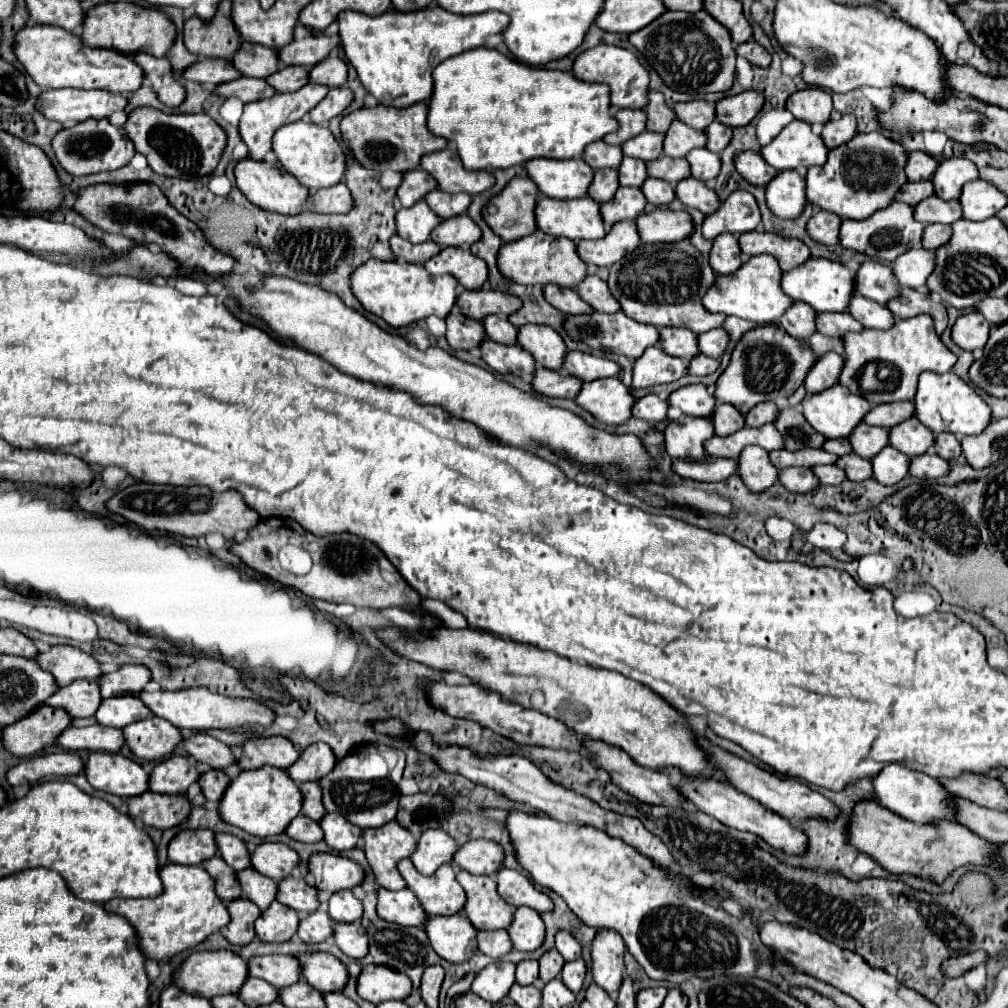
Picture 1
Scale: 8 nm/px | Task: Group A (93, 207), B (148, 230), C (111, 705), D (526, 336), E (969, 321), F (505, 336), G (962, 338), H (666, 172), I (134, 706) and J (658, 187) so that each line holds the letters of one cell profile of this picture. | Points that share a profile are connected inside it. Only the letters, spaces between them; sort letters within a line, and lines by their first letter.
A B
C I
D
E G
F
H
J

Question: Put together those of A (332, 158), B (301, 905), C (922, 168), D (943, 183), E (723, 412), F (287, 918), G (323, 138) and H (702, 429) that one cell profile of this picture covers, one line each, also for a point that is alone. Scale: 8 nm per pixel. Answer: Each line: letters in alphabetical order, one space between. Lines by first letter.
A G
B
C
D
E
F
H

